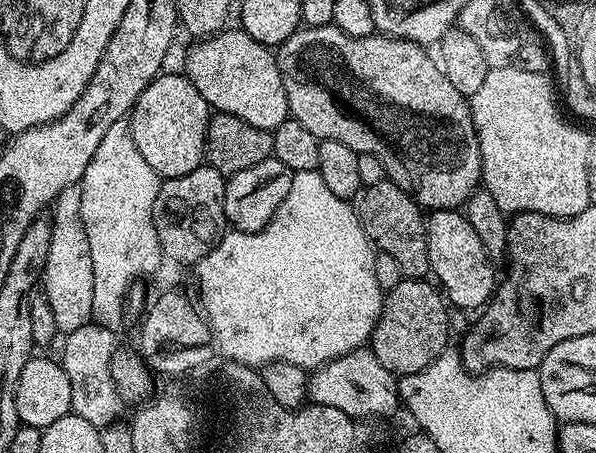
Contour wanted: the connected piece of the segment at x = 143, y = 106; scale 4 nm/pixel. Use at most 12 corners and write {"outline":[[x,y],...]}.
{"outline":[[161,74],[132,107],[134,146],[164,180],[204,160],[206,98]]}

